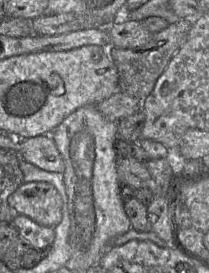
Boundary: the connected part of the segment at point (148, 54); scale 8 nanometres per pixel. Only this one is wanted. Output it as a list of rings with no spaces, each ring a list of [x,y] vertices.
[[[180,18],[178,22],[169,24],[167,28],[154,33],[152,39],[141,47],[132,49],[108,47],[109,55],[118,71],[119,90],[142,102],[152,92],[157,79],[186,40],[192,25],[193,20]]]

